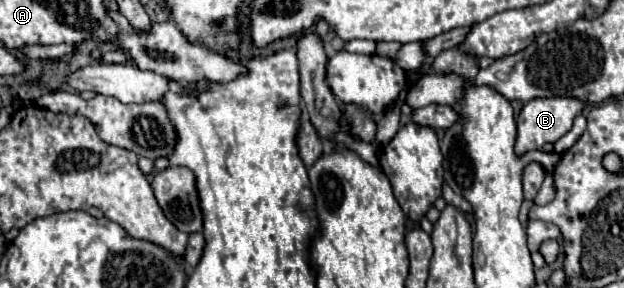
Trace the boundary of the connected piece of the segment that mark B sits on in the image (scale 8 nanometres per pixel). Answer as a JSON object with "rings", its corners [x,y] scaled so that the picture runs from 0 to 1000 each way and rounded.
{"rings":[[[880,337],[880,344],[854,344],[848,351],[832,406],[829,406],[829,497],[825,497],[825,531],[841,538],[848,524],[867,517],[873,497],[889,497],[896,490],[918,434],[918,413],[925,392],[934,385],[934,358],[918,344],[918,337]]]}

